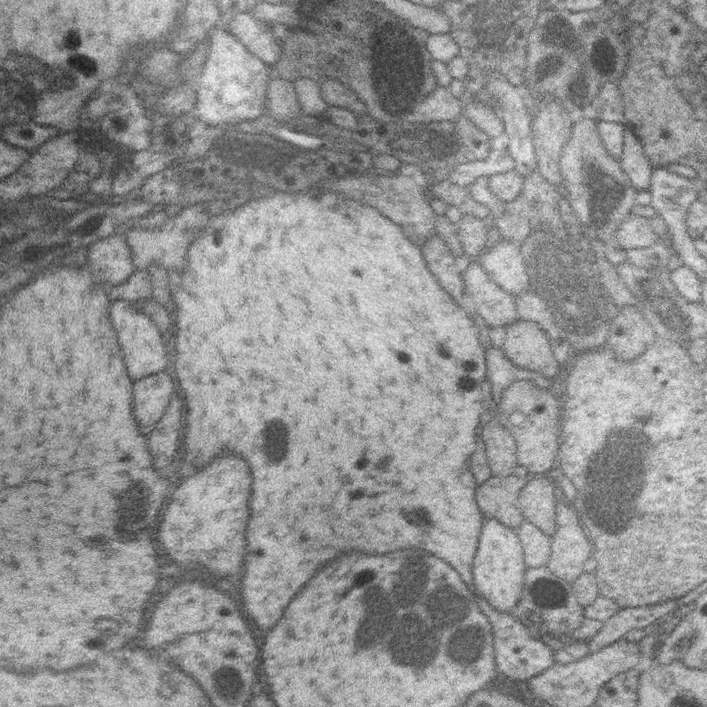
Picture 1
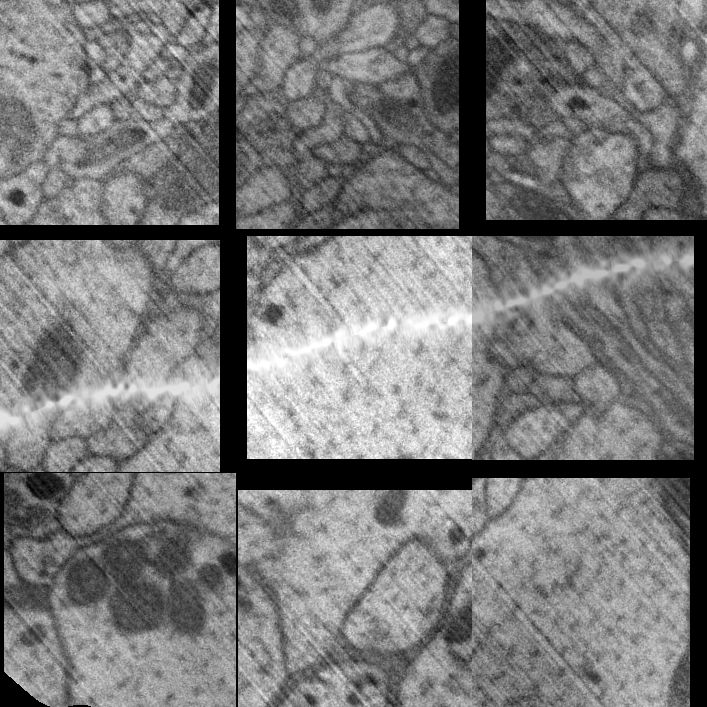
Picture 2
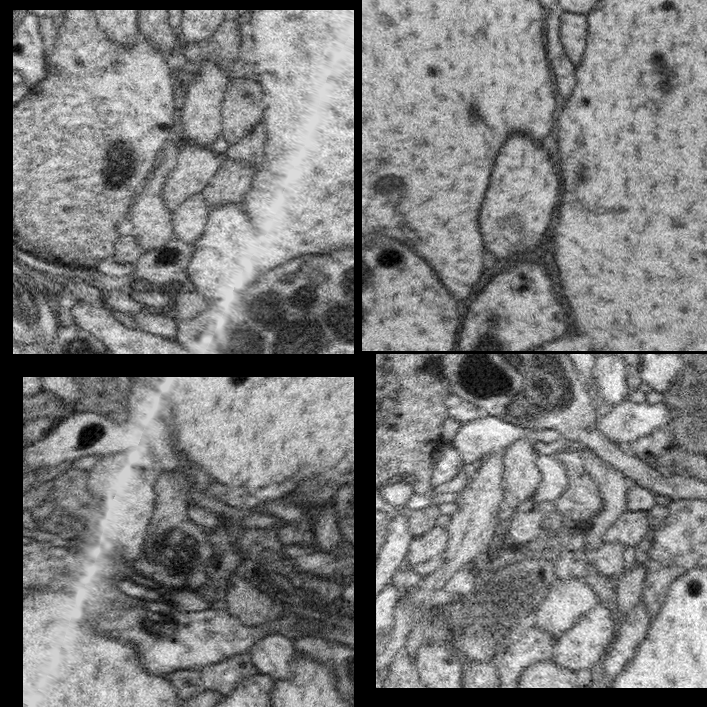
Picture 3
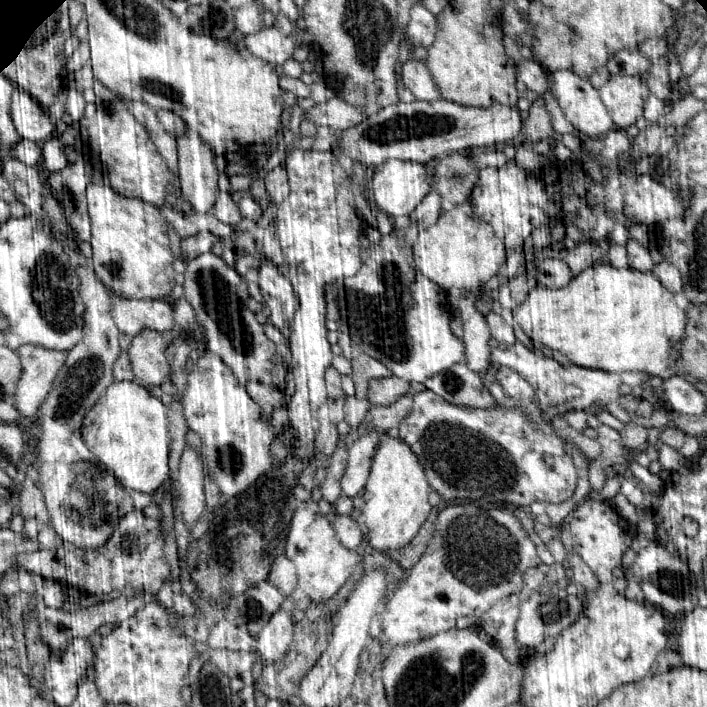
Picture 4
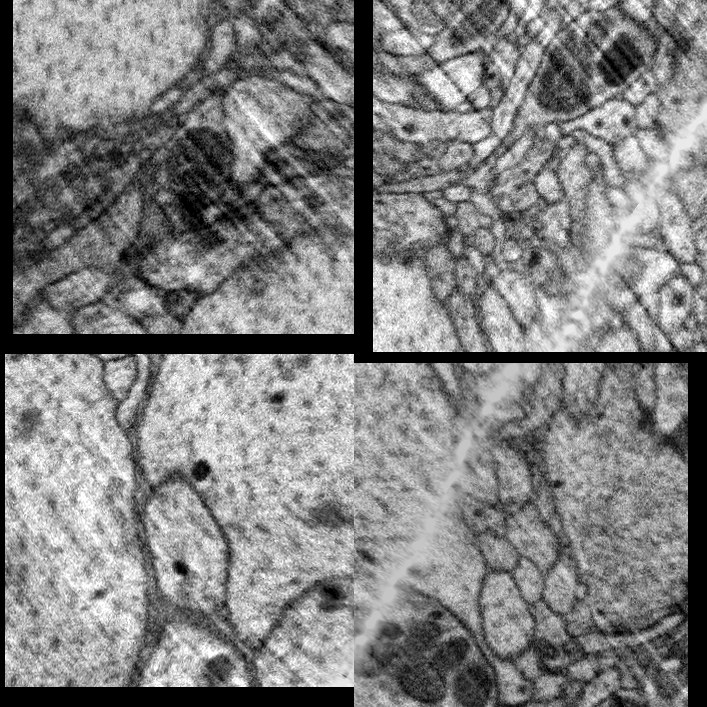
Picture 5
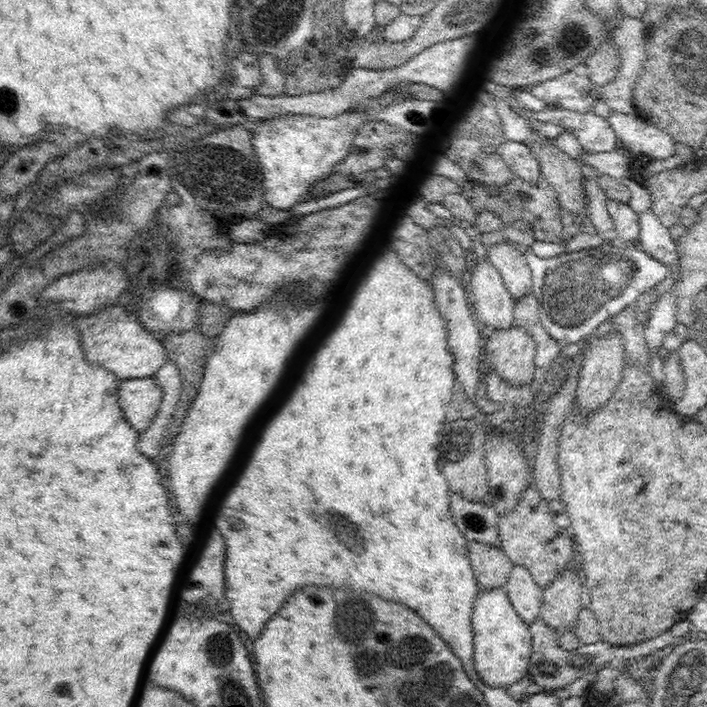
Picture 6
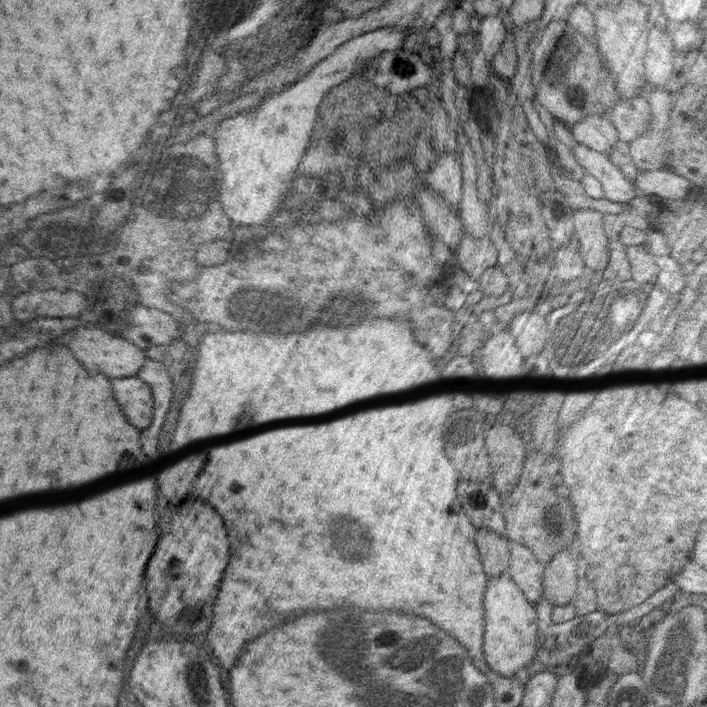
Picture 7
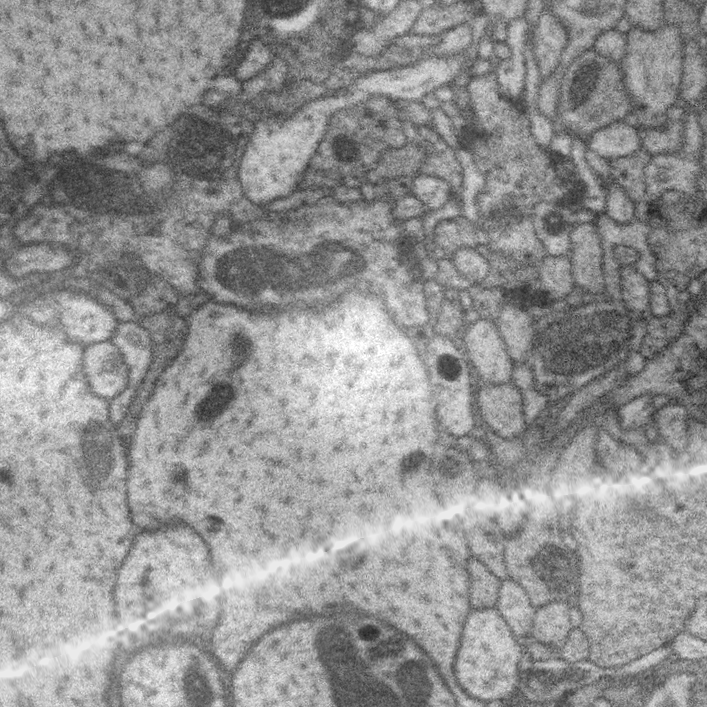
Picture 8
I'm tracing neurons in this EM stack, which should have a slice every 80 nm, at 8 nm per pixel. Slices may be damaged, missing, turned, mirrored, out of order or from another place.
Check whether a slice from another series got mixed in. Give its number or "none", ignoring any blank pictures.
4

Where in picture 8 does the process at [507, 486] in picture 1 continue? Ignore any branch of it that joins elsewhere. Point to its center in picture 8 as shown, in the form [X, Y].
[484, 587]

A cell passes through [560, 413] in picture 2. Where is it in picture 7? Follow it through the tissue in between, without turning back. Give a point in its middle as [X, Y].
[99, 351]

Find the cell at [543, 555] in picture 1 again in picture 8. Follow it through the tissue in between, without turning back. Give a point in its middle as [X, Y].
[515, 607]

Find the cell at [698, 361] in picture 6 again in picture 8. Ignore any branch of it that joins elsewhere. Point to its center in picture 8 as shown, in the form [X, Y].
[672, 423]

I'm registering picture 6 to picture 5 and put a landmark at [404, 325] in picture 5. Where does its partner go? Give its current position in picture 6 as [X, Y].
[376, 285]

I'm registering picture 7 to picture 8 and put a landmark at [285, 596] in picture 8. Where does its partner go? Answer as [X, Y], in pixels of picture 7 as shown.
[281, 604]

